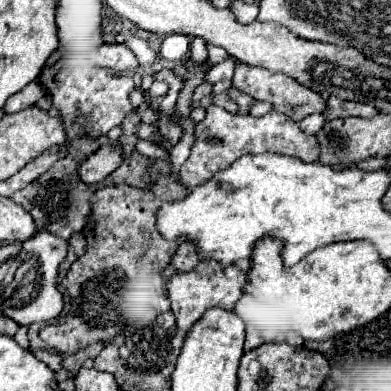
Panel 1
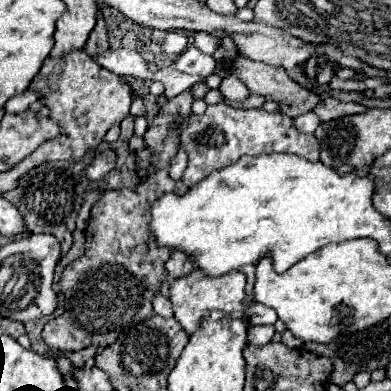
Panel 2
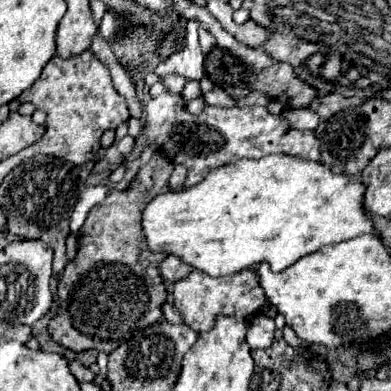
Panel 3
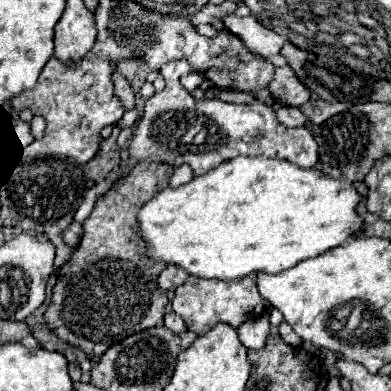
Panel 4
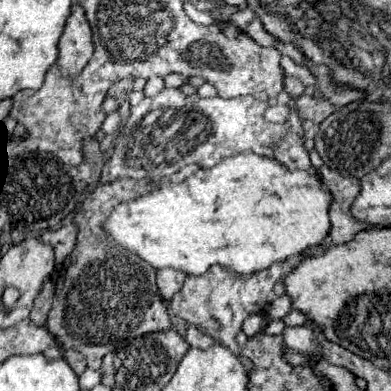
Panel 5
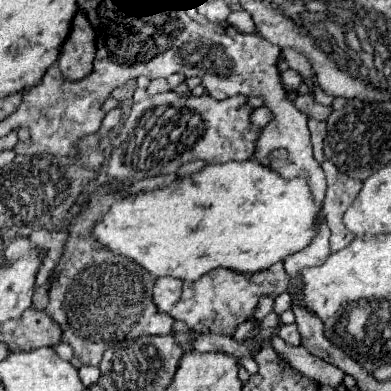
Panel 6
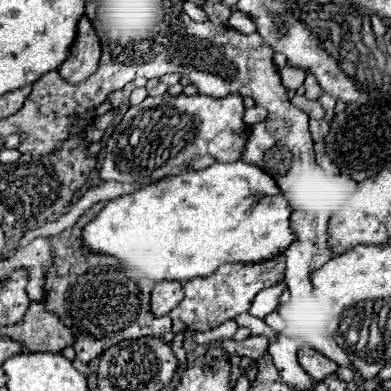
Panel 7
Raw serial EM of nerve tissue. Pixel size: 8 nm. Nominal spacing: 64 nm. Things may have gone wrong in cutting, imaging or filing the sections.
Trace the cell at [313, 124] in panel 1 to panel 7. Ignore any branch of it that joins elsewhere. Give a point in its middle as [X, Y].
[257, 115]

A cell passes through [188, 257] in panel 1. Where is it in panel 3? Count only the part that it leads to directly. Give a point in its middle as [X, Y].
[172, 270]

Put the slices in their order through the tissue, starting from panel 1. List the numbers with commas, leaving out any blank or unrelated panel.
1, 2, 3, 4, 5, 6, 7

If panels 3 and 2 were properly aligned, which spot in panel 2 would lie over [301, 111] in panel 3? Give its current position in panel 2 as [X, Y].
[299, 113]

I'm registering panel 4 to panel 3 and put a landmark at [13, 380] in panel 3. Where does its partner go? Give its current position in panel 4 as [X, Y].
[5, 378]

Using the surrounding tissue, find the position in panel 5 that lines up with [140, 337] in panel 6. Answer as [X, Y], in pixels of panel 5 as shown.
[143, 336]

